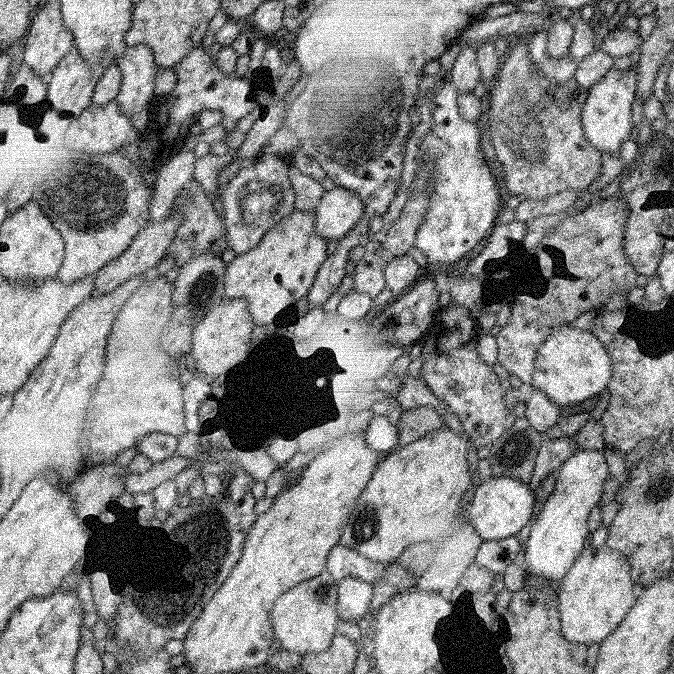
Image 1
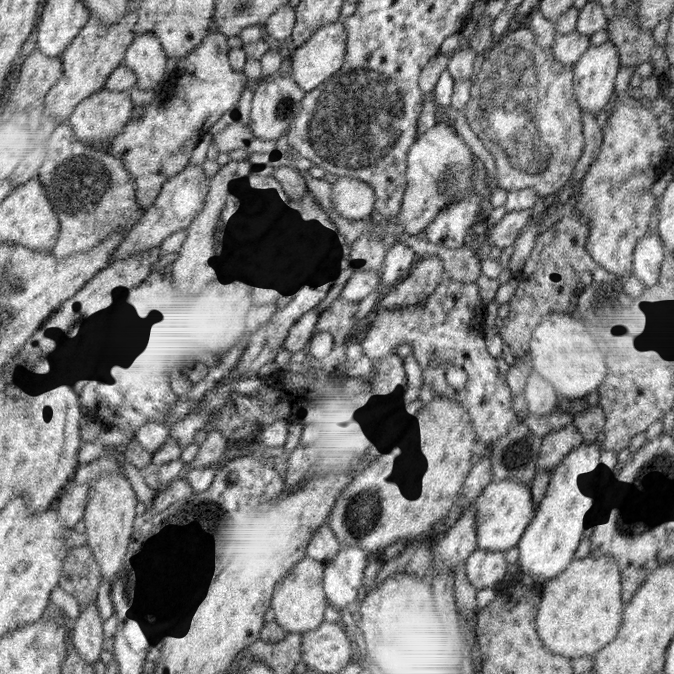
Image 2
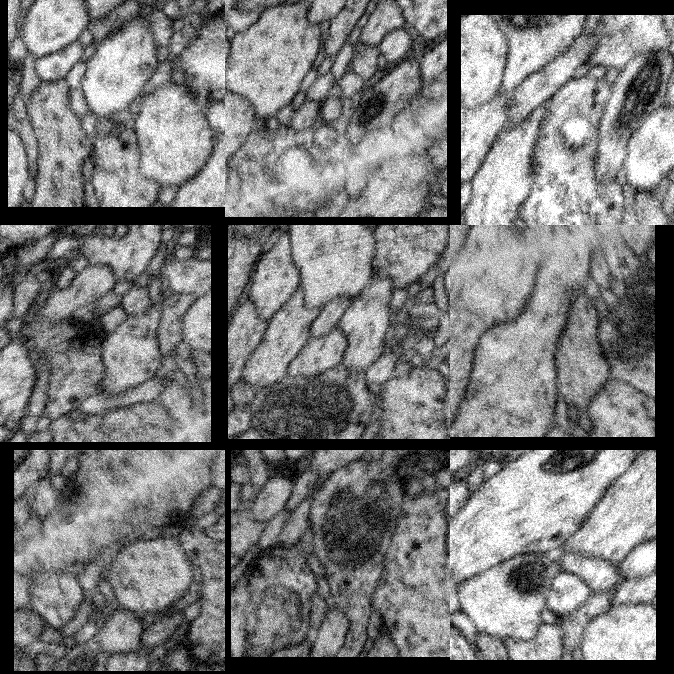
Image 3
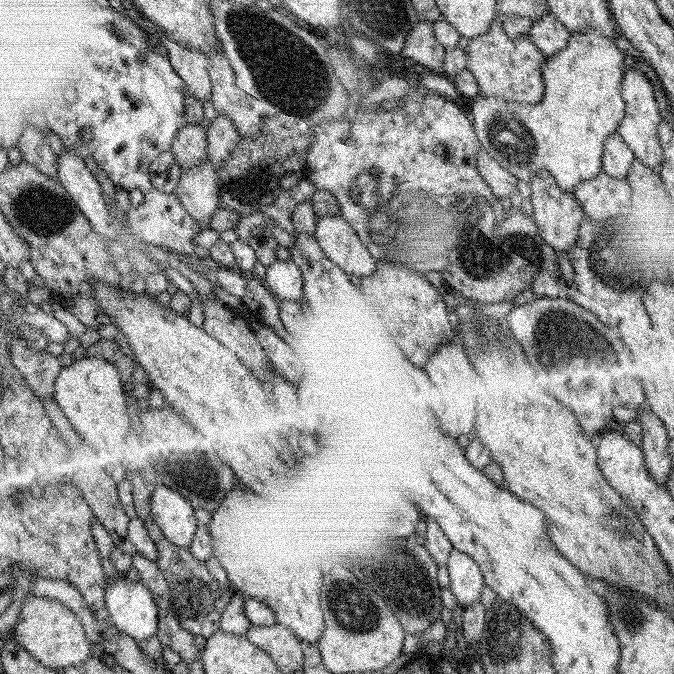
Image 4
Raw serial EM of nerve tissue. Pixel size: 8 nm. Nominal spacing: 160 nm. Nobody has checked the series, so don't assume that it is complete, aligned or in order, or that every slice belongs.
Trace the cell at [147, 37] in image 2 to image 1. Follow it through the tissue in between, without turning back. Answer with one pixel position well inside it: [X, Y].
[138, 67]

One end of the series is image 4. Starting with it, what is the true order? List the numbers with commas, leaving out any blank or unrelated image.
4, 3, 1, 2

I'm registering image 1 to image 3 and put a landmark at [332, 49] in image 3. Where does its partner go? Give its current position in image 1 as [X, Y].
[336, 277]

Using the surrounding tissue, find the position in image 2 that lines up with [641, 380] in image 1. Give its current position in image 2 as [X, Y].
[638, 381]

